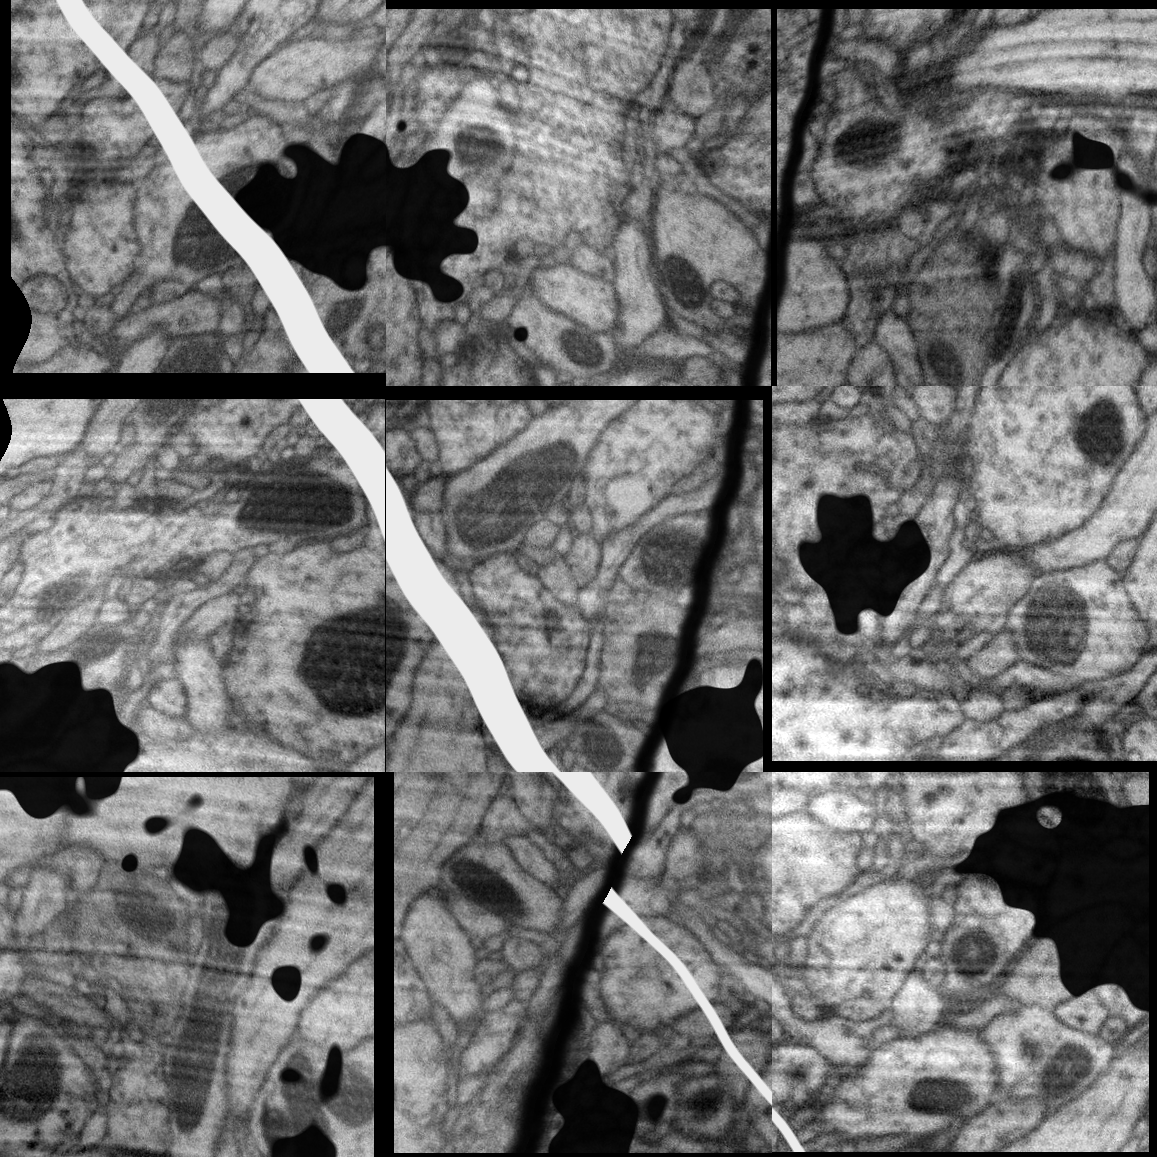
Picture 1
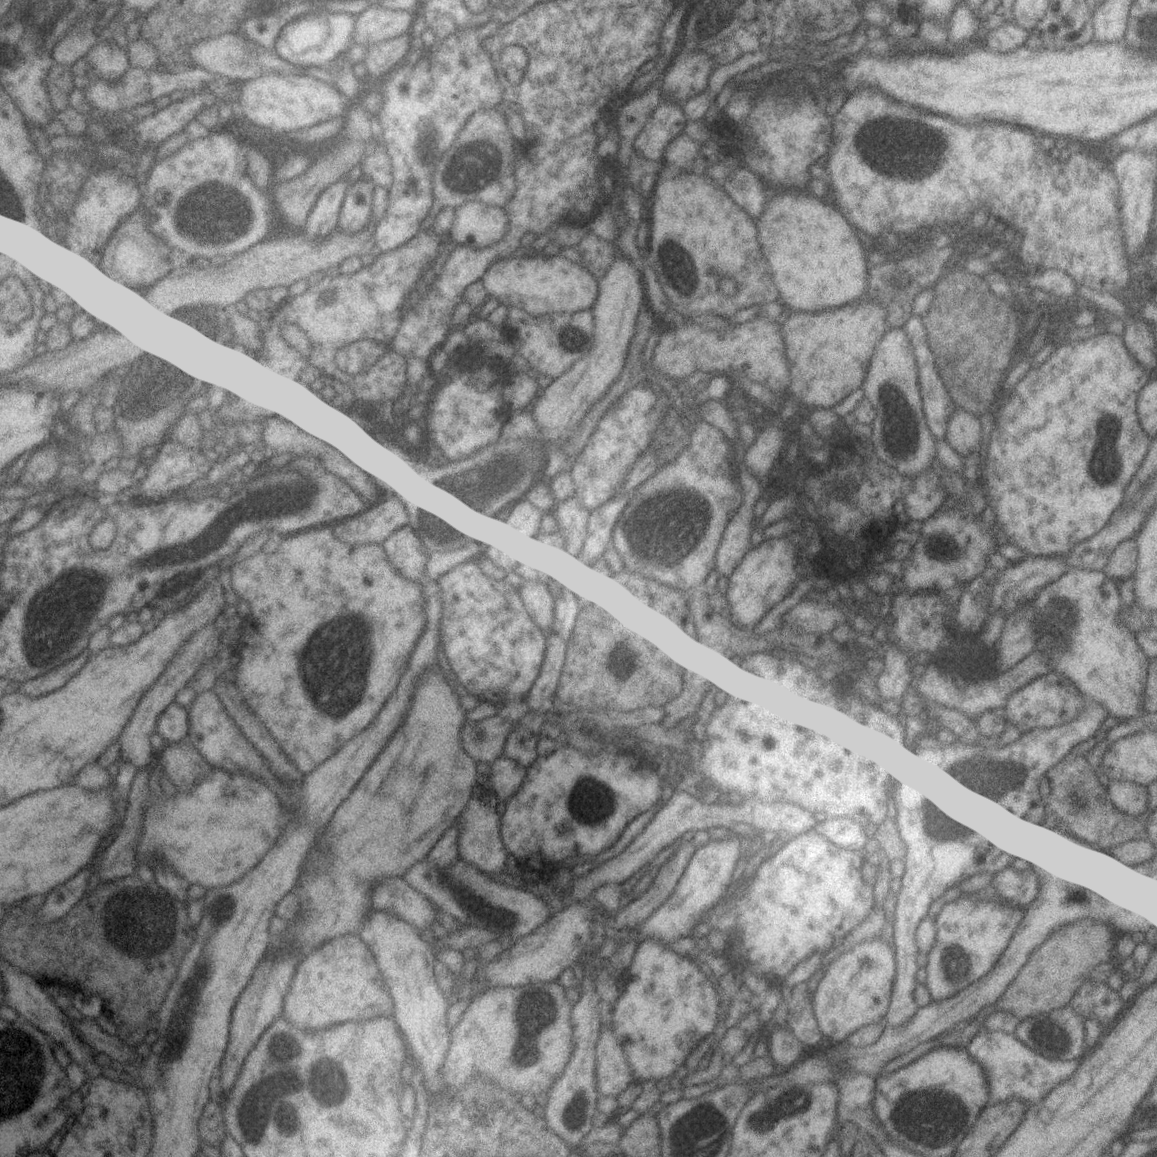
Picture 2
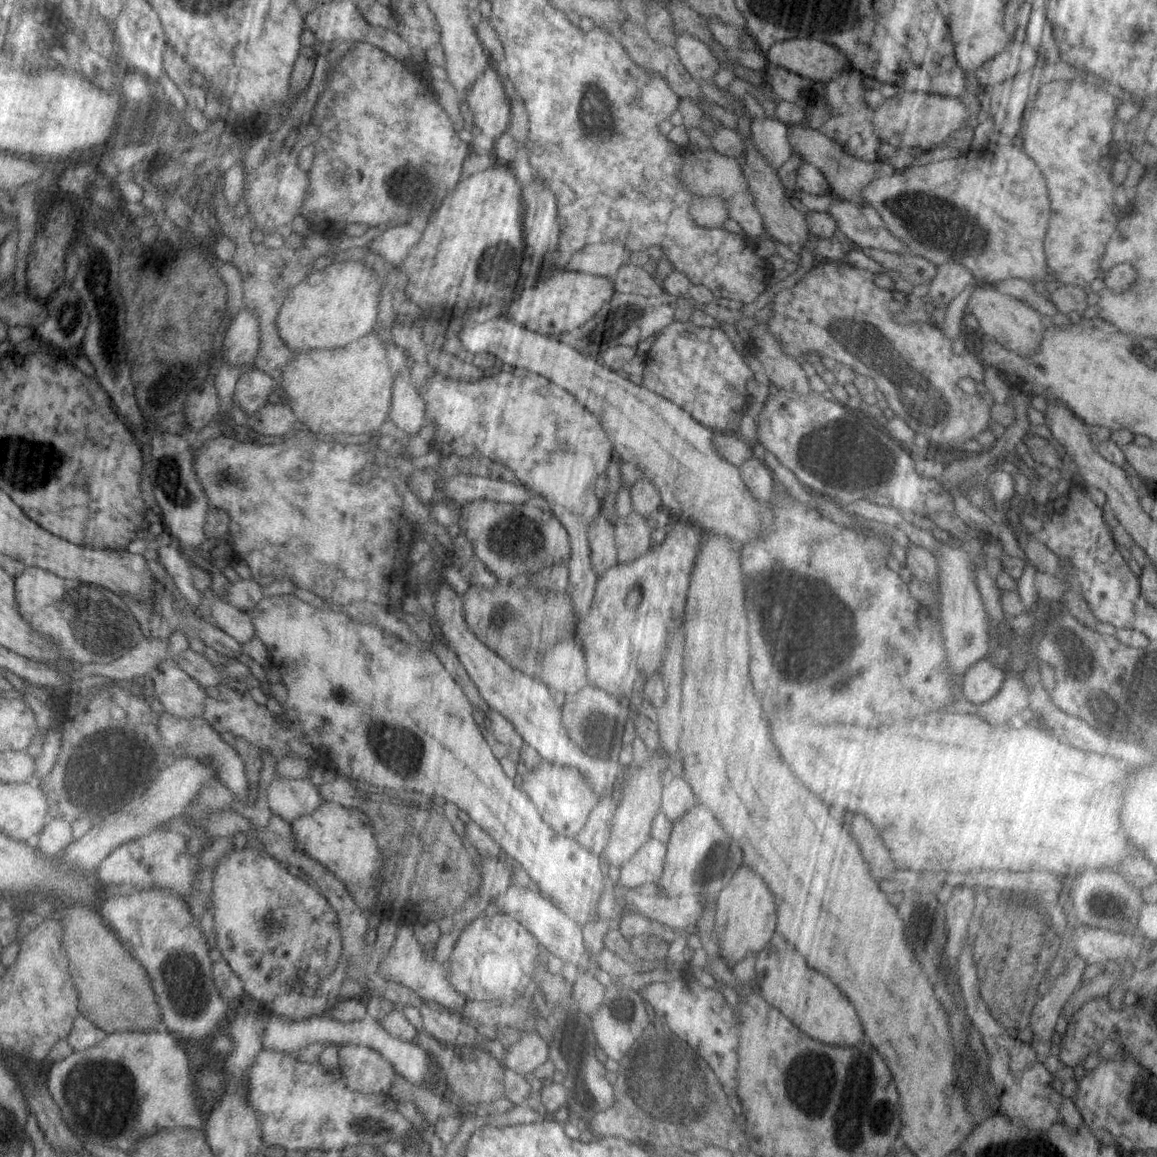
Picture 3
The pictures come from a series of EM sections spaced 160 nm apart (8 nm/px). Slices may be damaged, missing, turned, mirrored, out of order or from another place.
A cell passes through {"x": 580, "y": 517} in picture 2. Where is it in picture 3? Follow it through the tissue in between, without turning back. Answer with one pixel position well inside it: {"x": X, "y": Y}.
{"x": 602, "y": 539}

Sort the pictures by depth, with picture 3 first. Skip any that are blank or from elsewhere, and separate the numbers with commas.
3, 1, 2

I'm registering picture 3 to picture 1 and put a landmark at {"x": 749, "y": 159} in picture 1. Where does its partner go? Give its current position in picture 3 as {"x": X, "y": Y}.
{"x": 416, "y": 150}

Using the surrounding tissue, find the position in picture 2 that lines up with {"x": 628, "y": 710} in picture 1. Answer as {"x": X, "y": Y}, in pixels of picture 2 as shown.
{"x": 606, "y": 705}

